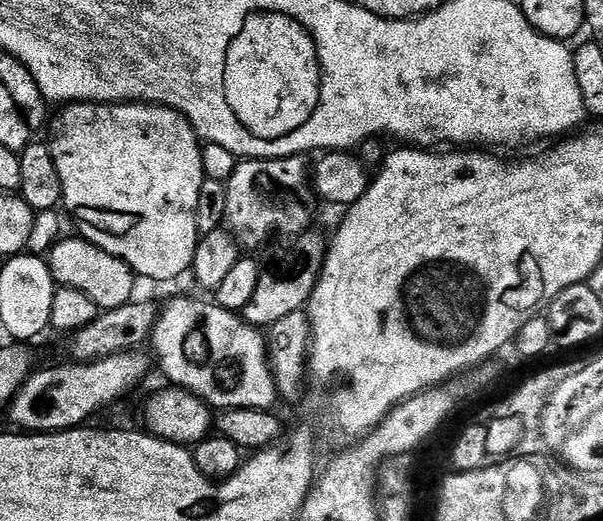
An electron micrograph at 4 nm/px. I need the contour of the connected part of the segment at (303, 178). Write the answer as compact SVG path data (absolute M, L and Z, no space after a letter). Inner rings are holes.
M286 156L280 160L249 160L246 158L240 159L235 165L233 174L226 180L227 193L229 194L229 202L225 205L225 228L231 234L235 244L240 249L245 248L263 248L270 240L275 240L278 236L299 236L311 224L311 212L305 205L299 201L298 192L308 191L309 188L309 164L306 164L306 159L303 156Z

